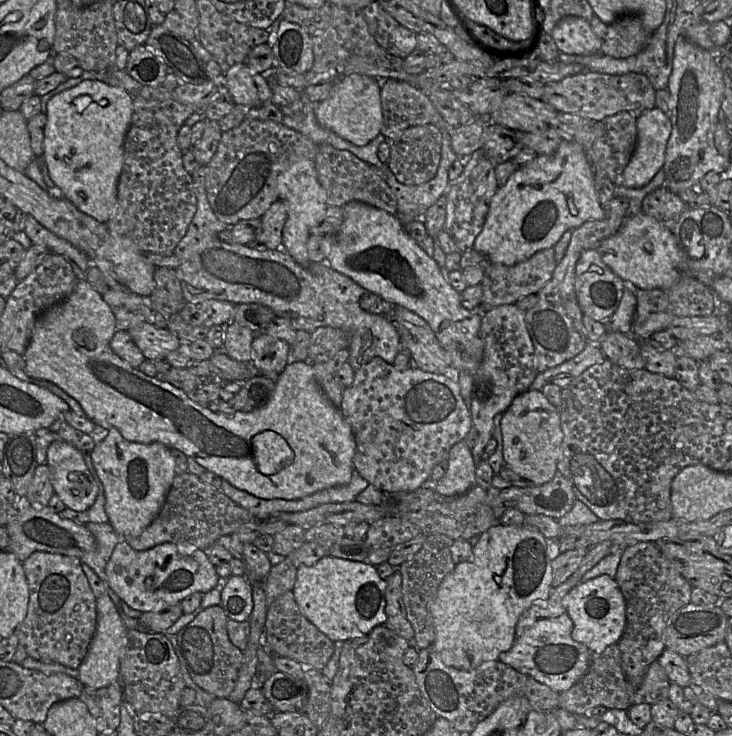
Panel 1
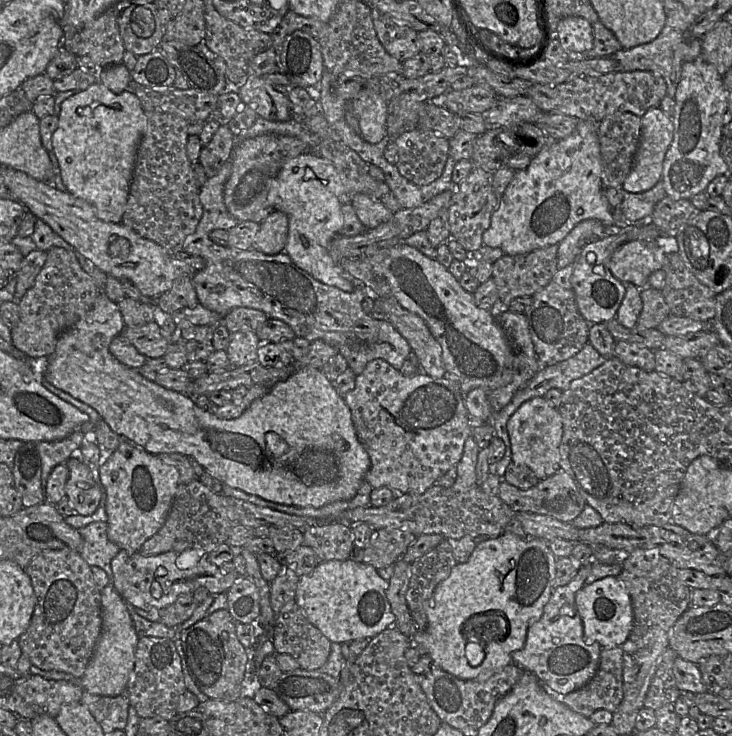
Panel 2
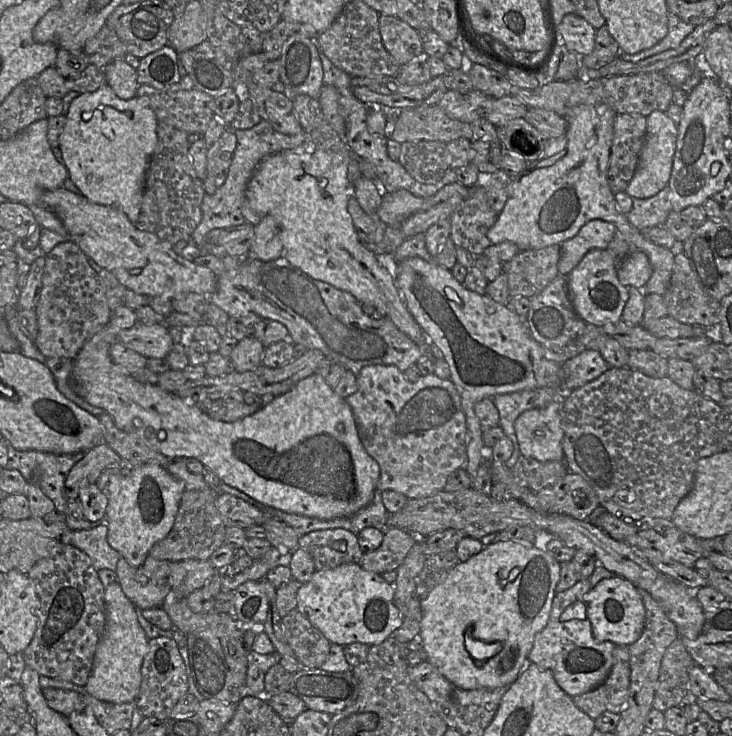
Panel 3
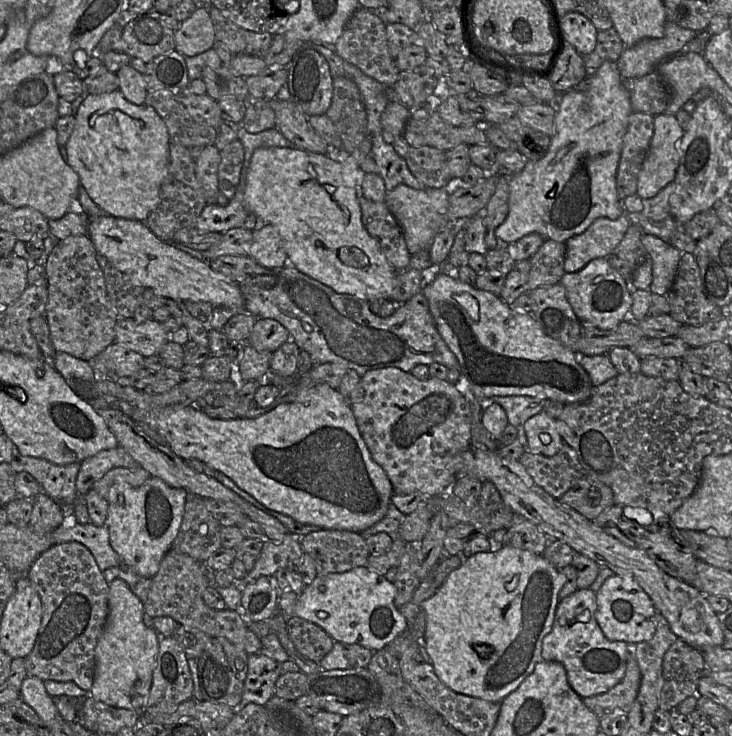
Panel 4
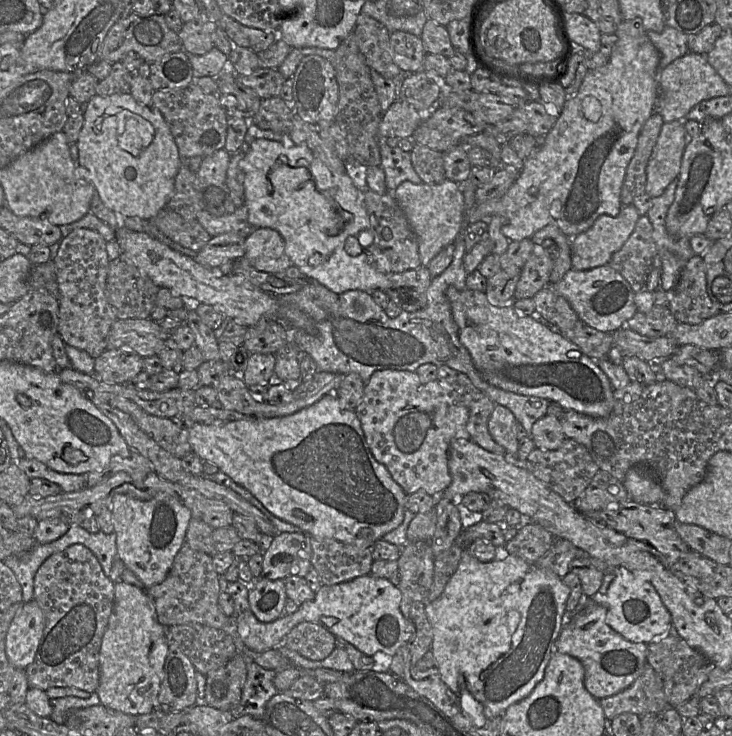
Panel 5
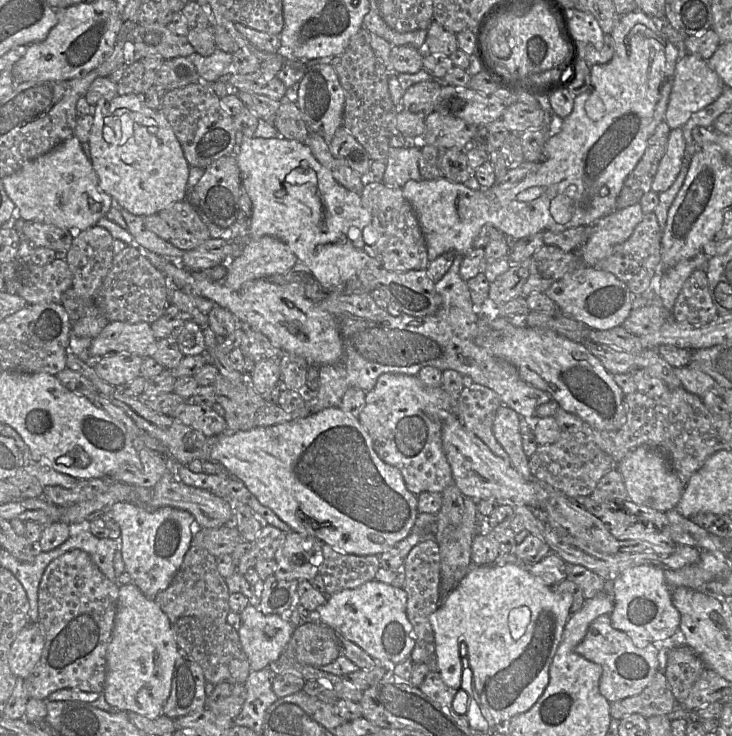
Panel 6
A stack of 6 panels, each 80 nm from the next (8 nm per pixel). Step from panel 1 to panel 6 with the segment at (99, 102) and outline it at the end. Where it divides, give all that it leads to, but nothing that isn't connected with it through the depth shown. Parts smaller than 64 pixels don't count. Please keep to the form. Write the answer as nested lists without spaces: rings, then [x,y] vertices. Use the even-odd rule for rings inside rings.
[[[131,94],[118,95],[112,100],[105,102],[104,104],[97,104],[93,108],[92,115],[93,126],[91,128],[90,137],[87,142],[88,146],[90,147],[90,160],[98,176],[100,187],[112,197],[114,204],[116,204],[118,207],[126,209],[134,215],[146,217],[156,214],[176,202],[185,200],[187,196],[190,166],[186,161],[181,144],[179,143],[171,125],[160,110],[152,110],[141,101],[139,95]]]

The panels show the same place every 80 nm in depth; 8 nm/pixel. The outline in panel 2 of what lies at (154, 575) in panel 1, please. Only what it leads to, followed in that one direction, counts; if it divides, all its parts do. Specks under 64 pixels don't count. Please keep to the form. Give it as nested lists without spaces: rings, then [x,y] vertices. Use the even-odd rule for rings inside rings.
[[[120,549],[111,561],[111,569],[111,583],[124,601],[143,610],[163,609],[173,604],[180,595],[193,593],[200,587],[206,588],[211,595],[218,595],[227,592],[240,578],[246,577],[236,572],[223,574],[220,568],[209,560],[208,554],[194,549],[152,556]]]

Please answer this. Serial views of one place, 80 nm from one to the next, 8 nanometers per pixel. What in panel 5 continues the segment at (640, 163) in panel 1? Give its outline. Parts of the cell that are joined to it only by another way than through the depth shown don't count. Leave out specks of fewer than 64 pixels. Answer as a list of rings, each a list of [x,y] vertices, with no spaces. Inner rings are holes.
[[[680,120],[665,122],[646,168],[645,194],[651,198],[663,194],[667,186],[678,177],[688,133]]]

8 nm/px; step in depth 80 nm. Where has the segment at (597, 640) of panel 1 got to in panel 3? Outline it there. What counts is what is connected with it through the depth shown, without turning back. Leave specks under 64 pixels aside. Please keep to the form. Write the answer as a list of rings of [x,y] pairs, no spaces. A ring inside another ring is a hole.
[[[620,576],[602,579],[584,596],[584,603],[596,640],[609,641],[616,646],[629,646],[641,637],[646,610],[638,588],[629,580]]]

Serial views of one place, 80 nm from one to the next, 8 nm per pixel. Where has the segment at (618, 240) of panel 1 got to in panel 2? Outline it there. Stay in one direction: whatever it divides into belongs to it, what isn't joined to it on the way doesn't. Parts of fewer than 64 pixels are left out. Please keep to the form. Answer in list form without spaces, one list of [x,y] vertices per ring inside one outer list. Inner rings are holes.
[[[667,236],[656,242],[633,240],[622,244],[611,256],[609,267],[622,283],[645,288],[650,275],[666,264]]]

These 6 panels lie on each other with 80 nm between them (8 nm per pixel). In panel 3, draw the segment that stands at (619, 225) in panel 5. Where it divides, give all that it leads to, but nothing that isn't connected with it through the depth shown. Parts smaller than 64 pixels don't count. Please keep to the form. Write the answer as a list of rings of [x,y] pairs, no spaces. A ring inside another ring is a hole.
[[[601,219],[585,223],[578,233],[561,243],[559,274],[567,276],[591,249],[606,249],[613,240],[616,227],[613,223]]]

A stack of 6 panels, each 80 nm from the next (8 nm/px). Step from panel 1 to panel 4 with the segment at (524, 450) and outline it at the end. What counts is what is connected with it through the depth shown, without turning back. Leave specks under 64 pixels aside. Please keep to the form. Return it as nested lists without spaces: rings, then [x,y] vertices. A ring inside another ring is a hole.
[[[542,411],[524,424],[526,451],[546,457],[556,455],[564,445],[557,419]]]

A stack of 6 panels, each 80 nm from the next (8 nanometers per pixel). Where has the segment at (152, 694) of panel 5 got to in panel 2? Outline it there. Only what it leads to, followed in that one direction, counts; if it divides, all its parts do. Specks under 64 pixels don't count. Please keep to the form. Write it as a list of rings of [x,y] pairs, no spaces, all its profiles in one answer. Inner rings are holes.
[[[112,583],[101,591],[101,618],[101,633],[85,673],[80,678],[81,687],[91,694],[115,697],[127,689],[140,637],[135,630],[124,599]]]

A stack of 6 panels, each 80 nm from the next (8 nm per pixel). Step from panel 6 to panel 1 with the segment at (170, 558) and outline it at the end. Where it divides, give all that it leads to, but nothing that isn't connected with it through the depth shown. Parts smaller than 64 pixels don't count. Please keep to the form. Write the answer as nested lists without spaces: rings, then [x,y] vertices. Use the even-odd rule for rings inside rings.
[[[116,428],[107,429],[106,437],[97,443],[90,456],[105,491],[105,511],[110,525],[124,538],[138,537],[160,512],[176,476],[175,460],[170,448],[159,442],[149,444],[126,440]]]

